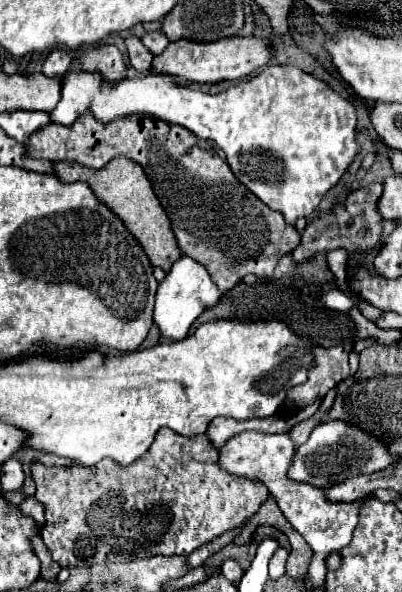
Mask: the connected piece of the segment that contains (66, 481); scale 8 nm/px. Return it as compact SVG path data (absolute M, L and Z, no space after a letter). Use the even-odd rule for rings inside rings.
M162 428L158 430L150 450L138 458L138 462L134 462L134 466L130 466L130 470L118 470L118 466L114 466L114 462L110 460L102 460L96 466L84 468L84 466L44 466L40 462L32 464L32 480L36 484L36 500L42 502L44 506L44 514L46 514L46 524L42 528L42 540L48 546L54 562L58 562L62 568L90 568L94 564L102 564L110 552L116 552L122 558L148 558L148 556L156 556L156 554L192 554L198 546L214 540L216 536L240 526L246 518L254 516L258 512L258 508L268 500L270 492L266 490L266 486L262 482L250 482L246 478L230 478L230 474L222 474L222 470L218 470L218 452L210 446L206 436L198 436L198 438L182 438L176 432L172 432L170 428ZM130 518L130 526L128 526L128 536L120 538L120 524Z

